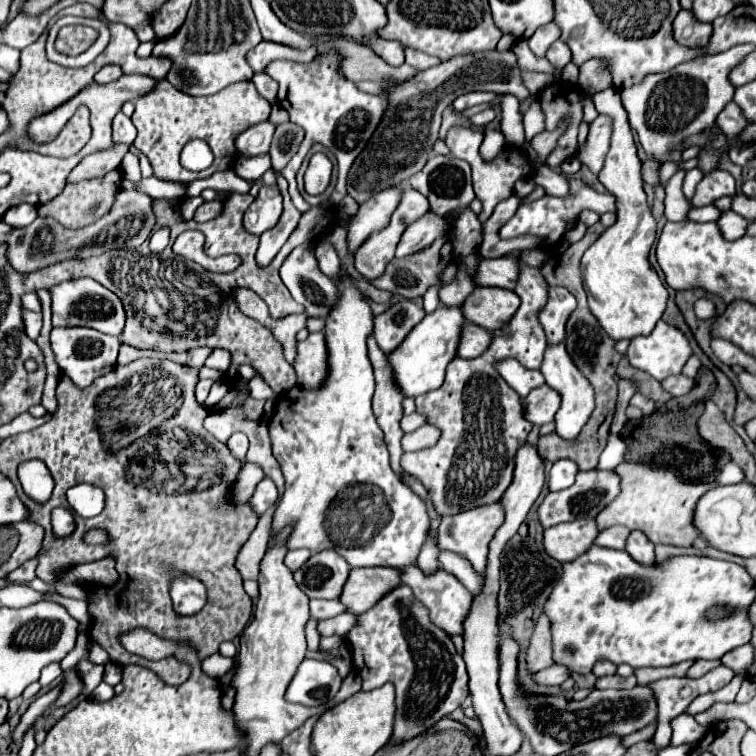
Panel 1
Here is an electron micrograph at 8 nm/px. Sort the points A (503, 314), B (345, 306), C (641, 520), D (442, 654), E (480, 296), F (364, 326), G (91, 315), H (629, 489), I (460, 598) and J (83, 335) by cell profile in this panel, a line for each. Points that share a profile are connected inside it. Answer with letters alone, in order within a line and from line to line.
A E
B F
C H
D
G
I
J

